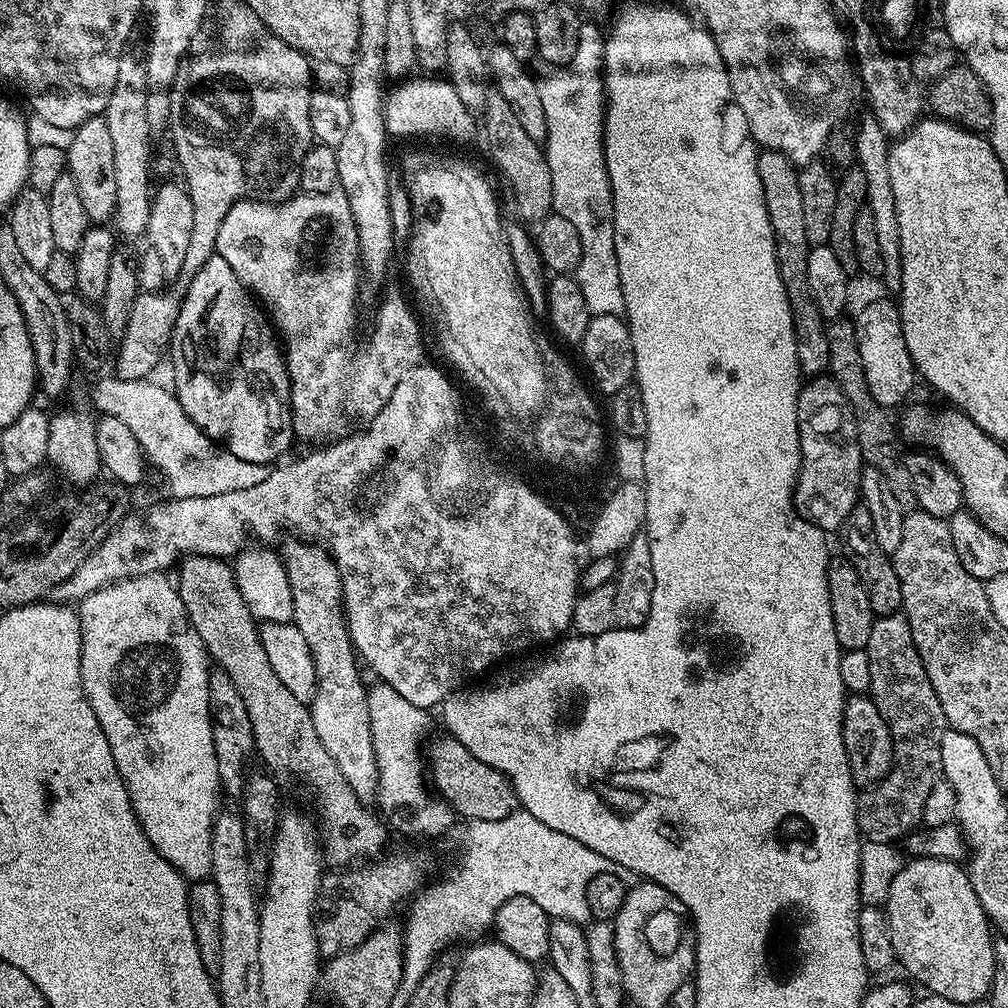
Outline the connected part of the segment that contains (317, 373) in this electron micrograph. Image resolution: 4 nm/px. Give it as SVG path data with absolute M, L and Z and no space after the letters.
M342 190L293 194L278 204L240 200L218 226L215 255L226 258L226 266L238 274L238 282L264 303L263 311L282 341L290 382L292 434L297 441L312 444L308 446L319 445L319 440L335 442L367 425L390 402L390 394L402 382L402 374L425 359L421 322L412 308L406 310L396 298L379 301L372 344L365 346L357 368L355 358L348 353L348 339L356 328L356 291L362 281L362 265L354 214L350 214L350 202Z

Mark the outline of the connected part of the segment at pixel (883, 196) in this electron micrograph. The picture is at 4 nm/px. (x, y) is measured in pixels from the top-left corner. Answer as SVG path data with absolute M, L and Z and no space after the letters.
M865 114L861 120L858 120L856 129L856 164L862 170L862 174L866 174L866 211L874 214L874 227L878 237L880 252L882 253L882 266L884 267L884 275L882 283L889 288L889 293L899 293L902 286L902 234L898 231L898 206L894 206L894 186L890 183L890 158L888 157L888 149L890 147L890 138L882 130L882 126L876 121L875 116Z

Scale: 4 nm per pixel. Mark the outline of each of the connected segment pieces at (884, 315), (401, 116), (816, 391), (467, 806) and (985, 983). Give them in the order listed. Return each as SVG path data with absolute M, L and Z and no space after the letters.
M895 299L872 300L854 316L854 323L858 334L858 354L862 354L862 370L866 370L866 386L870 386L874 402L889 410L895 409L895 404L903 405L909 399L907 396L912 387L918 384L918 373L902 334L899 303Z
M408 78L397 83L393 91L387 93L384 104L384 127L389 137L396 136L441 136L444 140L457 140L464 144L478 132L478 120L474 112L463 104L452 83L447 79Z
M817 374L801 387L798 434L800 472L796 476L794 507L804 519L824 529L825 533L835 533L844 527L846 518L858 507L862 457L852 407L831 375Z
M441 736L441 740L432 744L432 756L430 752L430 784L435 795L453 809L457 817L464 816L465 821L498 822L518 811L516 791L505 772L474 758L456 737Z
M929 856L909 859L894 882L890 882L886 915L899 967L904 967L924 990L934 996L950 998L950 1002L966 1002L970 1006L976 1006L980 999L988 996L994 978L994 932L982 902L978 902L978 894L974 894L967 871L957 861Z

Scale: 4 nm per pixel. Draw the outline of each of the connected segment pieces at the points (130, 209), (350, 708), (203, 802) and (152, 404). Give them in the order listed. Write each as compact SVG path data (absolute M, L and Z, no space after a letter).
M125 54L118 62L118 78L110 94L110 102L102 113L110 130L110 142L114 146L114 175L118 181L118 202L114 228L121 237L136 240L148 231L148 219L152 208L150 188L148 192L148 167L152 164L149 145L154 136L146 120L146 100L149 93L145 61L138 55Z
M292 540L285 546L284 552L282 551L282 559L286 574L290 578L290 590L294 602L291 623L296 624L298 630L302 630L302 634L306 638L306 646L310 648L310 654L314 658L316 695L310 701L314 730L318 734L322 746L326 746L330 758L334 758L334 762L342 770L350 790L354 790L354 794L360 800L368 802L371 801L371 796L373 799L377 795L380 779L374 758L374 738L370 734L368 688L366 683L364 684L363 678L360 677L361 665L358 663L358 653L352 647L352 639L348 633L348 621L344 618L340 572L336 569L336 561L319 543L300 540Z
M151 572L145 576L135 576L129 580L119 580L117 584L109 584L107 588L90 594L85 600L79 601L78 615L82 630L82 690L98 718L98 726L102 726L102 734L106 734L106 742L110 742L110 754L114 754L114 766L118 766L118 774L130 796L132 809L154 850L166 858L189 881L195 882L212 875L212 822L216 819L218 805L216 799L222 796L222 785L218 774L218 758L214 754L214 734L212 733L212 715L210 714L210 698L208 697L208 673L210 657L204 648L202 638L188 622L185 604L177 587L168 581L167 575Z
M114 374L101 375L92 390L91 407L103 416L119 418L130 427L134 436L138 438L145 457L149 459L164 474L173 497L210 497L215 494L230 493L231 490L244 490L264 482L269 474L269 467L265 464L246 462L237 455L230 454L226 448L215 445L203 431L182 410L175 393L154 383L153 379L122 379Z

